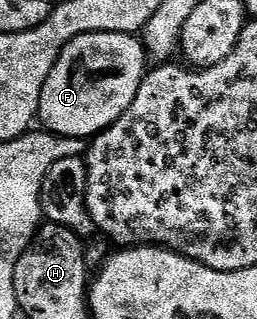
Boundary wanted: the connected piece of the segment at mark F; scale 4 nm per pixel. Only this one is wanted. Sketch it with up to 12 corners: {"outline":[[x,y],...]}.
{"outline":[[137,34],[62,50],[41,126],[89,140],[132,105],[147,70]]}

